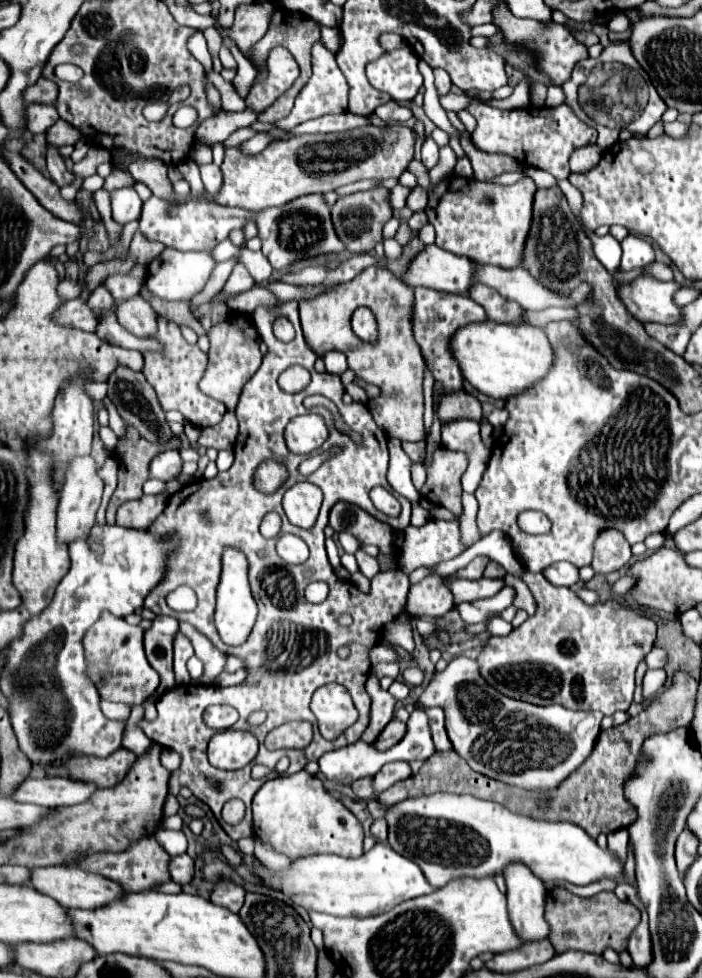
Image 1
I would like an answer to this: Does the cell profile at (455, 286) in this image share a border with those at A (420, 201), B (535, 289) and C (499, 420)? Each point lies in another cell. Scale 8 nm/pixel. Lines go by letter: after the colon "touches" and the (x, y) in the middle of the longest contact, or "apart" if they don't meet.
A: apart
B: touches (474, 273)
C: apart

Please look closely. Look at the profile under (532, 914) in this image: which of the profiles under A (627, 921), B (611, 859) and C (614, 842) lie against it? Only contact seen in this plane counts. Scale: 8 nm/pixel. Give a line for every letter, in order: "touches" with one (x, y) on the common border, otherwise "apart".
A: touches (544, 915)
B: touches (525, 865)
C: apart

